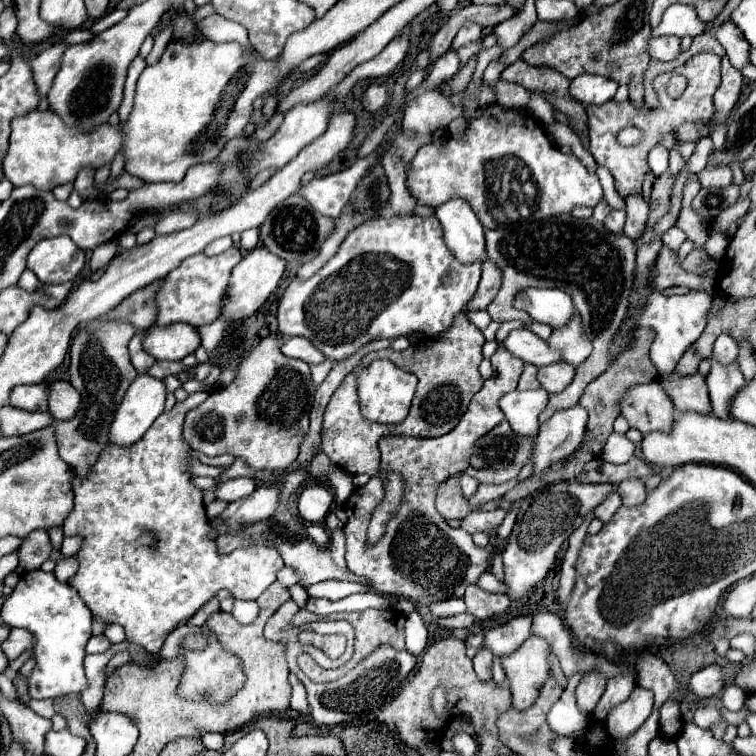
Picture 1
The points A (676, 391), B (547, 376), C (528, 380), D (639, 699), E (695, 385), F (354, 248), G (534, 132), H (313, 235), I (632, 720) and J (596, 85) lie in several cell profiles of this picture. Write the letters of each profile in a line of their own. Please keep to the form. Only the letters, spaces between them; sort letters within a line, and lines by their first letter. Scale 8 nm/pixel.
A E
B
C
D I
F
G
H
J

